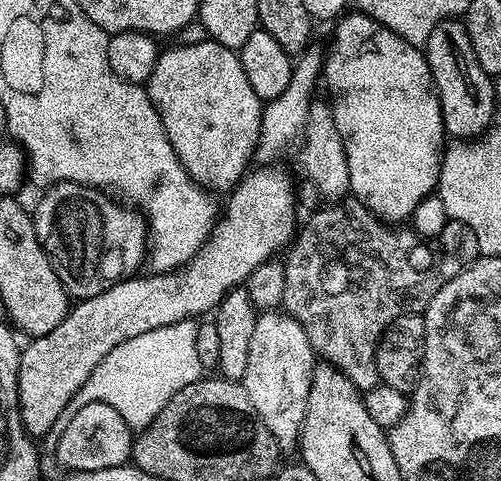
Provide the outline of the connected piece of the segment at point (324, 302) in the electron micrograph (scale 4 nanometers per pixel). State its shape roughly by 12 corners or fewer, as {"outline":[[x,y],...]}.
{"outline":[[358,198],[315,211],[281,306],[362,392],[399,316],[477,261],[449,220],[424,242]]}

